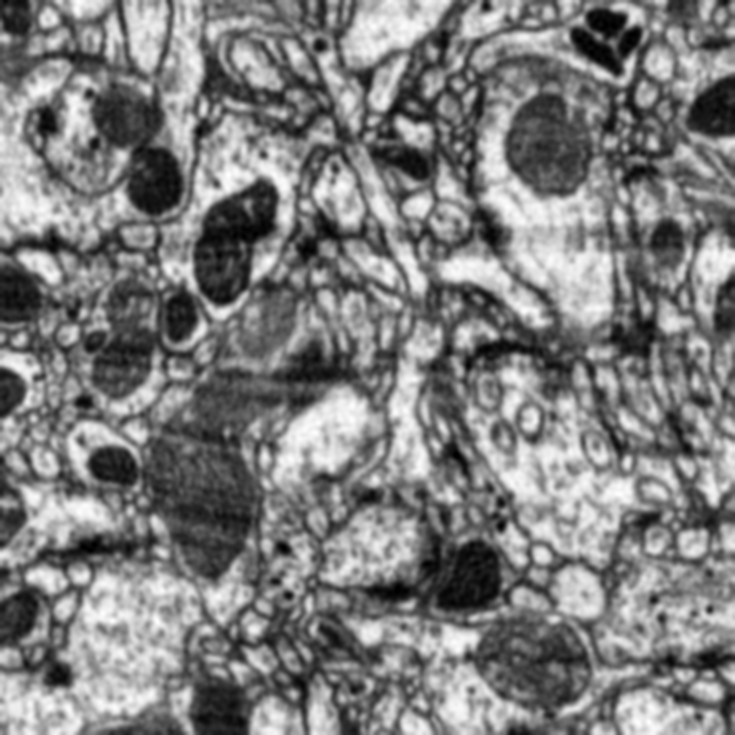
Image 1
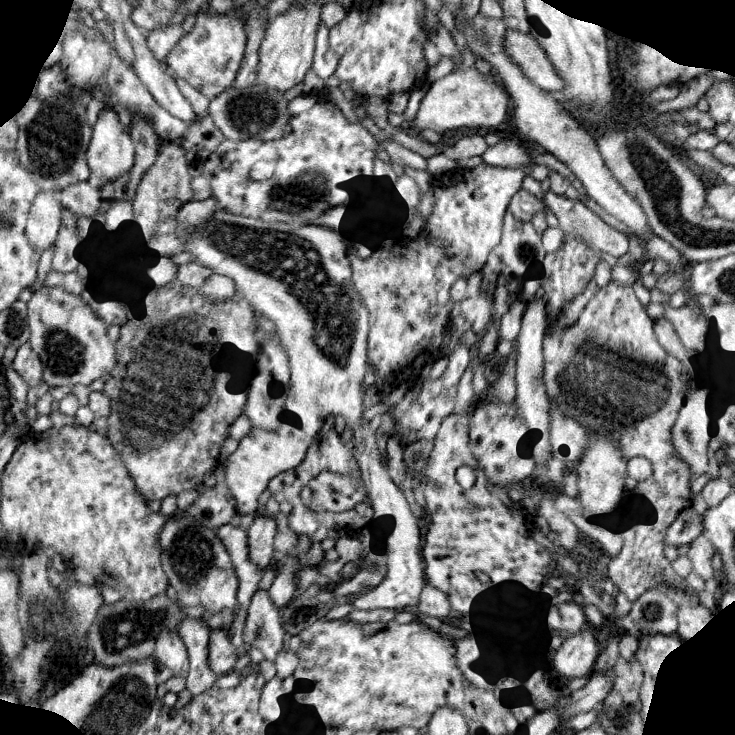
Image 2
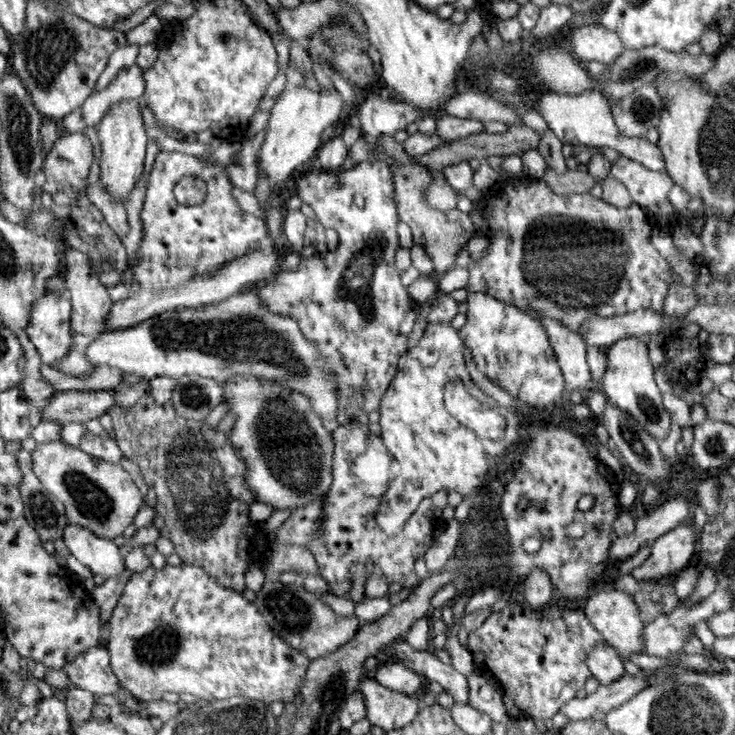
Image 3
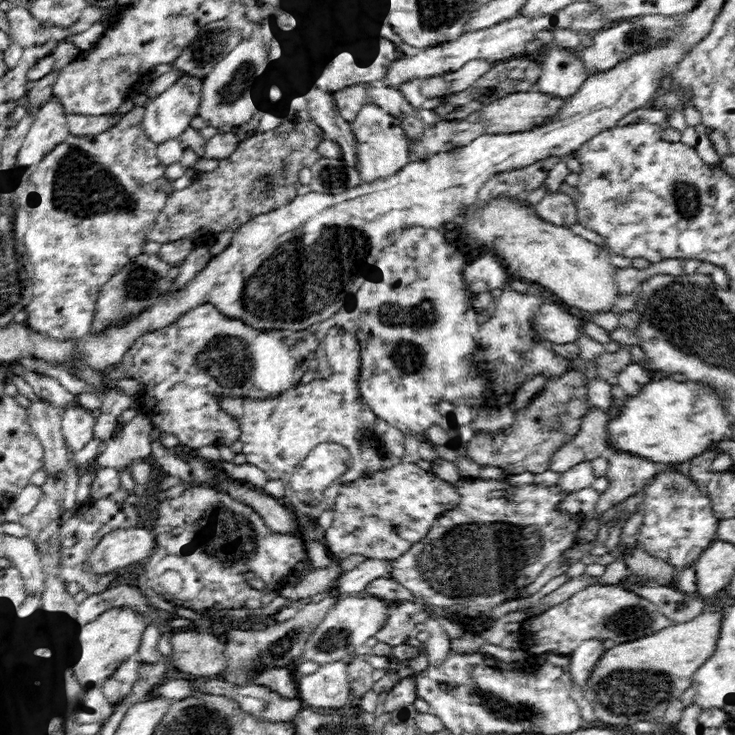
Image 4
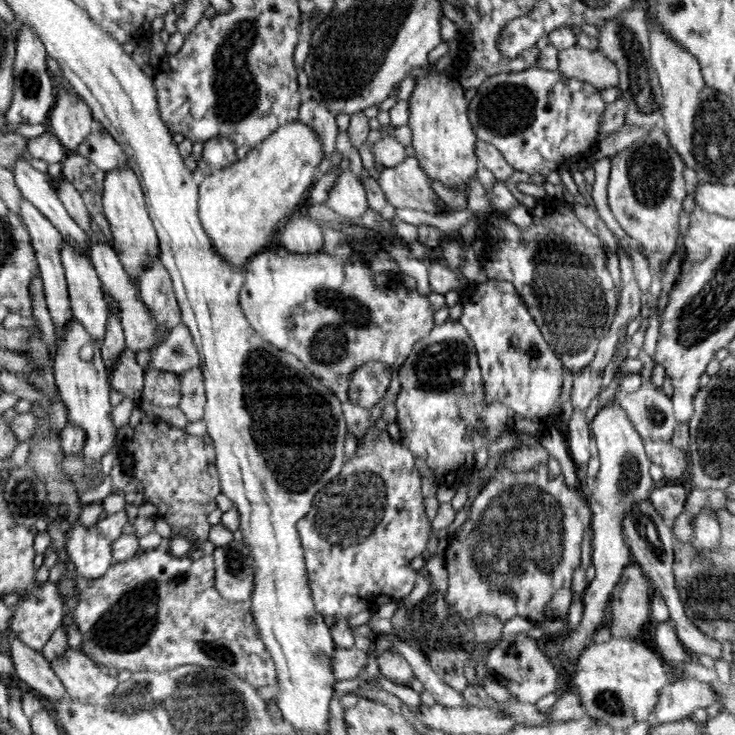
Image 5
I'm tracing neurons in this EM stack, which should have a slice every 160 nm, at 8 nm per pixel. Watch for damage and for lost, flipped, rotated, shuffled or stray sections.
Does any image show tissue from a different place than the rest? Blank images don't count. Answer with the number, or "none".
none

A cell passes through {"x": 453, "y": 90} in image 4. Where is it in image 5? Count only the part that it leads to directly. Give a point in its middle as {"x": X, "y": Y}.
{"x": 73, "y": 202}

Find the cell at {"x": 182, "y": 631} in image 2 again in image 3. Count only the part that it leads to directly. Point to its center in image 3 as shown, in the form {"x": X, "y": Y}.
{"x": 387, "y": 709}

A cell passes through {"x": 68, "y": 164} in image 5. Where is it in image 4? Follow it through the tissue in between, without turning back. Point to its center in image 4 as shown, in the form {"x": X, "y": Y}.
{"x": 516, "y": 75}

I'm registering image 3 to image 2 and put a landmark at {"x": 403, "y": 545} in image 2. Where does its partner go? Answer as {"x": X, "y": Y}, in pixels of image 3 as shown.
{"x": 485, "y": 509}

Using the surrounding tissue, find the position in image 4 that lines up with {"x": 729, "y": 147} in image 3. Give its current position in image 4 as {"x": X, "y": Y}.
{"x": 606, "y": 709}

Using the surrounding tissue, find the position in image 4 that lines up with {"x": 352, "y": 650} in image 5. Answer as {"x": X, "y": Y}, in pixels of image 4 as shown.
{"x": 86, "y": 403}

